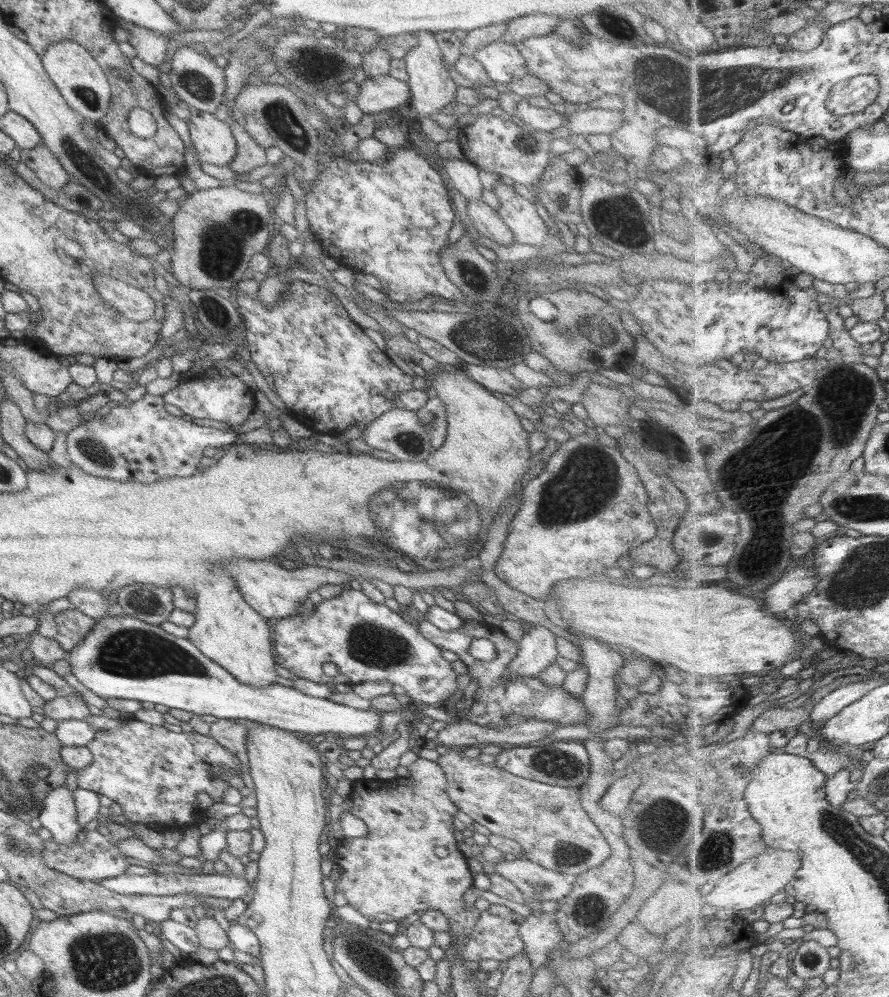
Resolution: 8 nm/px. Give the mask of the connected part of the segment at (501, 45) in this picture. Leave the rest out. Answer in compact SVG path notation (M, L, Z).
M499 40L481 46L472 58L479 62L488 80L497 84L507 84L527 75L525 64L515 46Z

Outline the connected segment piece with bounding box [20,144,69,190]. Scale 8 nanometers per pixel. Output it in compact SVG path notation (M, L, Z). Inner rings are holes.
M43 144L20 151L20 160L45 186L59 190L68 184L69 176L60 165L58 158Z

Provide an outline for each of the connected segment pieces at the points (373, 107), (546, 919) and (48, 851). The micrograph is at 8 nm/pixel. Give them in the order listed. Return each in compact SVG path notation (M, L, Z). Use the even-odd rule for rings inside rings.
M388 75L365 77L358 89L354 103L363 114L387 111L395 115L404 112L409 105L410 92L407 83Z
M530 912L522 918L517 936L523 944L525 957L529 959L532 971L546 964L546 957L559 946L562 935L557 929L554 914Z
M81 829L76 839L68 846L63 846L47 839L42 841L42 859L45 866L55 872L69 876L77 881L97 883L101 880L111 879L125 873L129 864L124 854L110 842L108 836L97 830Z

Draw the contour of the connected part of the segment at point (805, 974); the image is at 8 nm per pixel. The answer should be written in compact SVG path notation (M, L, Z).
M817 940L805 941L791 958L794 972L804 981L821 978L831 968L830 950Z

